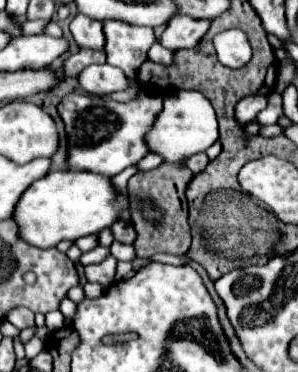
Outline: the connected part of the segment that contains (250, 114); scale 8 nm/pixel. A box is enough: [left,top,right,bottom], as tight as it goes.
[235,95,268,125]

